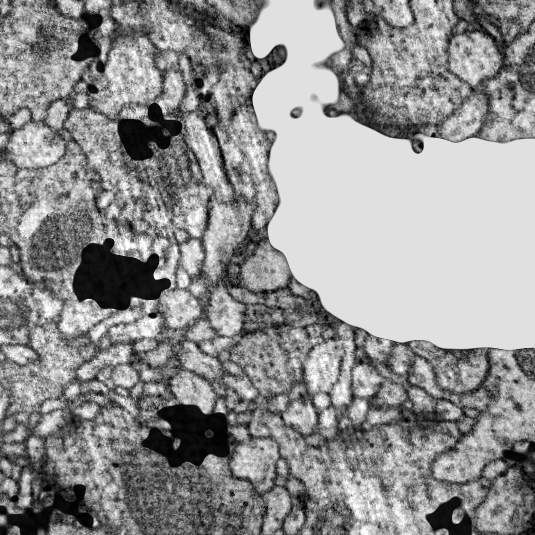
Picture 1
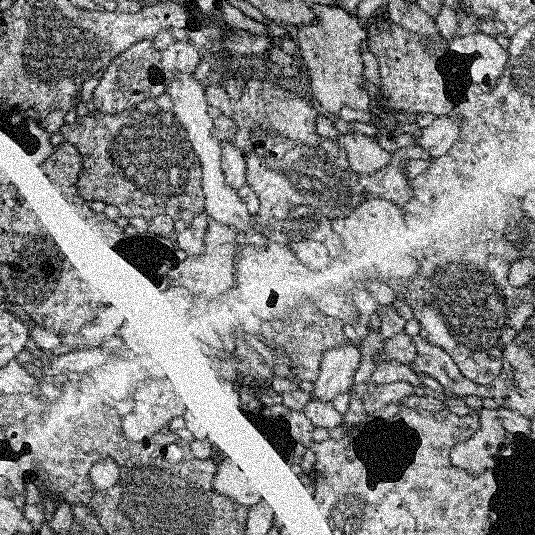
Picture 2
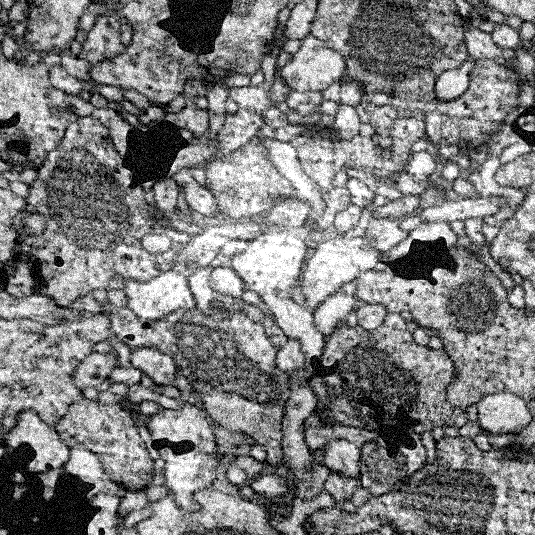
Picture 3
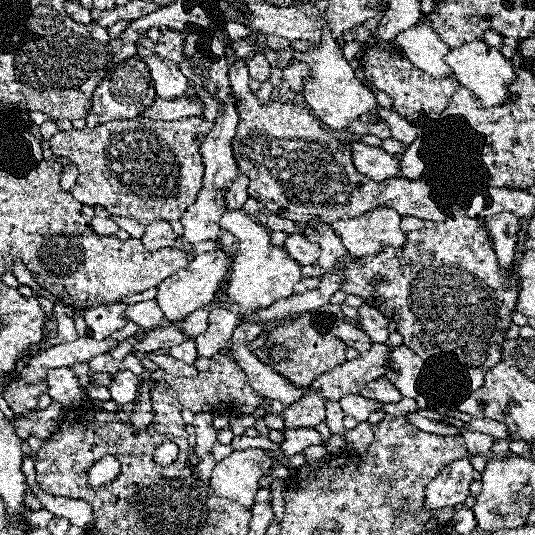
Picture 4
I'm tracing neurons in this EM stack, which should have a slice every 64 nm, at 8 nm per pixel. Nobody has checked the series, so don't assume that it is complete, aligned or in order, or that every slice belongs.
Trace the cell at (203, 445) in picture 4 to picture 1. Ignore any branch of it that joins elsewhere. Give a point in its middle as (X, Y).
(194, 392)

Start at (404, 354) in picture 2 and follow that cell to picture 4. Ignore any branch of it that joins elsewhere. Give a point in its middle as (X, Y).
(352, 378)

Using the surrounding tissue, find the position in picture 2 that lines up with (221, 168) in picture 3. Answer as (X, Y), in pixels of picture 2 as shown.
(341, 348)

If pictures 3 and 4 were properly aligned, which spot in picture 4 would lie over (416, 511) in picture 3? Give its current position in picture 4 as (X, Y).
(93, 42)

